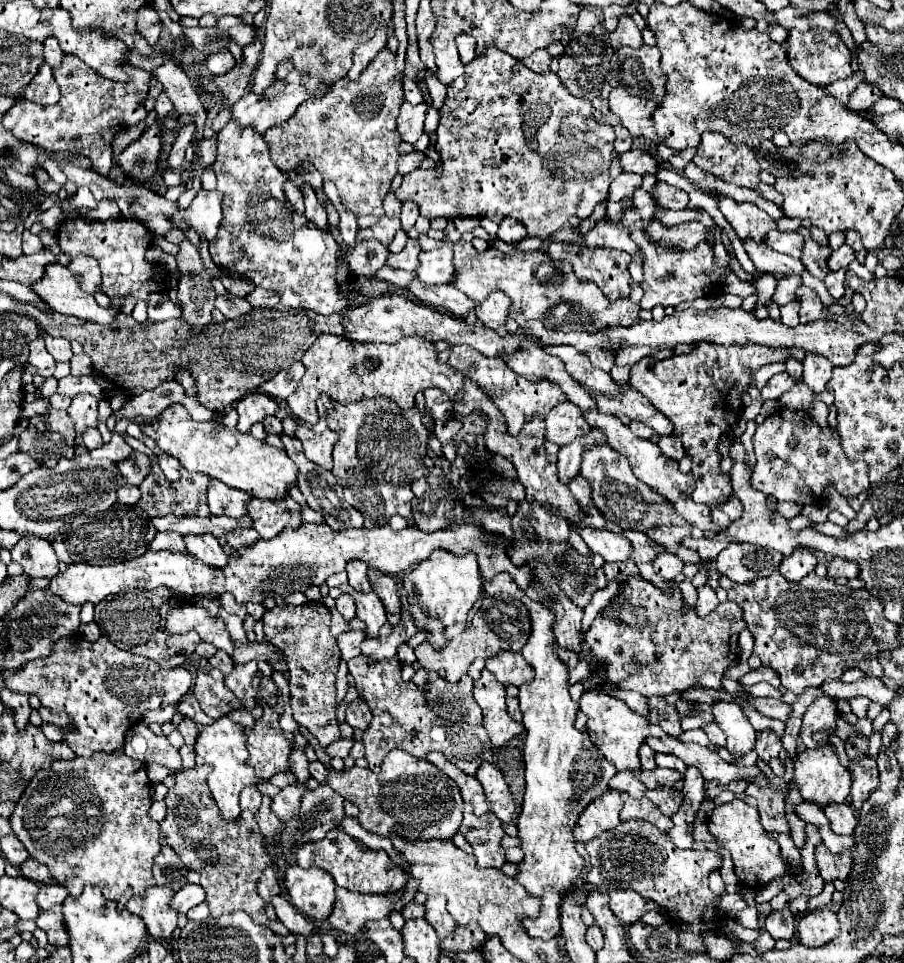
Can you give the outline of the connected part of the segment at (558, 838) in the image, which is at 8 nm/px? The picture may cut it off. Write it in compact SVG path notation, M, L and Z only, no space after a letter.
M502 572L493 579L482 584L482 588L486 595L494 596L501 594L509 594L519 599L528 607L530 617L532 617L532 631L528 637L528 643L522 649L524 659L528 661L528 665L534 669L534 679L532 683L520 689L520 709L524 715L524 729L526 729L526 739L524 739L524 763L526 763L526 791L524 791L524 803L522 803L522 813L518 817L518 837L522 841L522 849L524 849L524 861L520 863L518 869L518 881L524 886L530 895L540 897L542 899L542 909L538 919L528 919L524 923L526 931L532 937L540 937L540 939L552 939L560 933L560 921L558 921L558 903L560 903L560 895L568 889L574 887L580 871L584 869L584 859L578 855L578 851L574 849L574 835L572 835L572 825L578 819L578 811L582 811L582 807L586 807L586 803L590 803L590 799L596 799L602 791L608 789L608 781L614 777L614 765L610 761L606 761L600 751L592 745L590 737L584 731L578 731L574 727L576 721L576 713L578 713L578 705L570 699L568 695L568 667L560 661L560 657L554 653L554 615L540 603L534 603L532 599L524 594L518 588L514 580L506 572Z

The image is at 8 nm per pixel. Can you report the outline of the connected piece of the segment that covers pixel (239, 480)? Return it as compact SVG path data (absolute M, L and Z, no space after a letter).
M182 405L166 407L158 419L160 427L152 429L144 425L144 433L156 441L160 451L176 457L190 473L204 473L226 483L232 489L246 491L250 497L270 501L286 499L288 487L298 485L298 467L284 449L266 445L264 441L254 439L250 433L226 429L222 423L216 421L192 421L190 413Z

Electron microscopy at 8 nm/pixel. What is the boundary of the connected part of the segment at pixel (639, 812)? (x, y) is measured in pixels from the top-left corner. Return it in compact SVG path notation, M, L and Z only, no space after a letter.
M622 791L622 801L624 801L624 807L620 811L622 821L646 819L648 823L656 825L662 831L668 831L672 827L672 819L666 817L662 811L658 811L658 807L654 807L654 803L650 803L650 799L646 799L646 797L634 799L626 791Z

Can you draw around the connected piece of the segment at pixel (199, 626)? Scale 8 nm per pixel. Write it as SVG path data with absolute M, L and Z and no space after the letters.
M184 603L178 611L172 611L166 621L166 631L170 633L188 633L196 631L204 643L212 643L216 649L234 653L234 643L226 631L226 623L220 617L212 617L204 607Z

